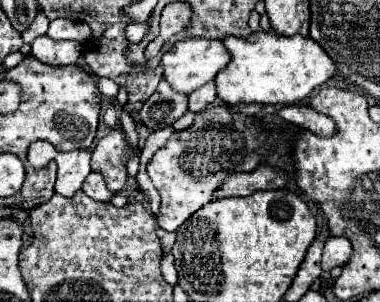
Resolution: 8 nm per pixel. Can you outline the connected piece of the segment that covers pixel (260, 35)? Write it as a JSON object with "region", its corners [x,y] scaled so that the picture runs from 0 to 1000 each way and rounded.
{"region":[[[679,103],[647,129],[595,123],[584,129],[600,169],[611,175],[611,202],[595,228],[568,248],[574,321],[605,348],[621,341],[695,341],[695,348],[774,348],[800,334],[832,288],[853,281],[863,262],[889,248],[879,202],[821,136],[795,116],[726,116]]]}

